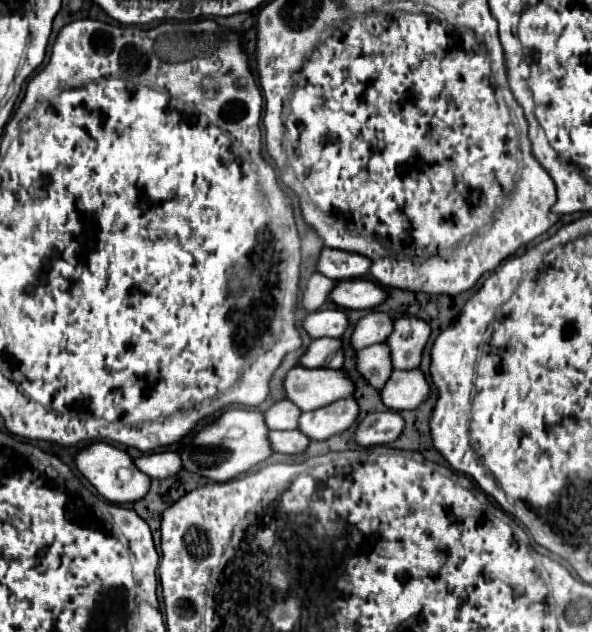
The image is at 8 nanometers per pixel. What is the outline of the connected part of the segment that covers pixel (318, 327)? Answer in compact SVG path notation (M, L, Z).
M317 310L307 314L301 326L309 338L341 338L347 324L347 316L341 310Z

